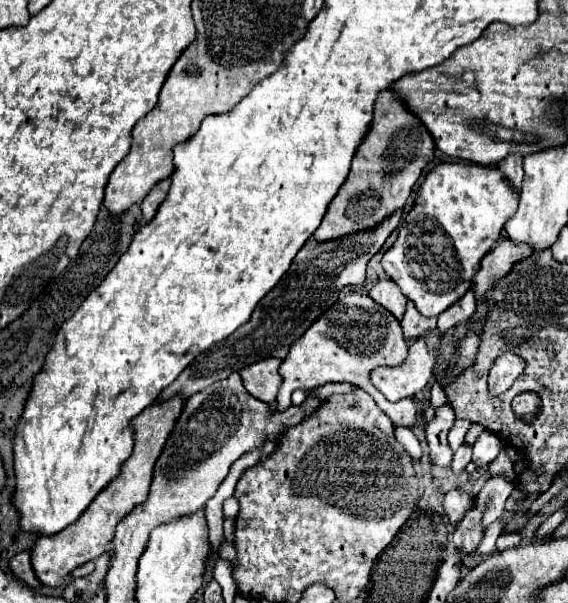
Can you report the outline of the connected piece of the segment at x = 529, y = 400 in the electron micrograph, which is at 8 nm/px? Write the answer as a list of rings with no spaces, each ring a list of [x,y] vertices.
[[[519,394],[519,396],[513,400],[513,410],[515,410],[517,416],[531,420],[531,418],[537,414],[537,406],[539,406],[539,404],[541,404],[541,402],[537,400],[535,394]]]

